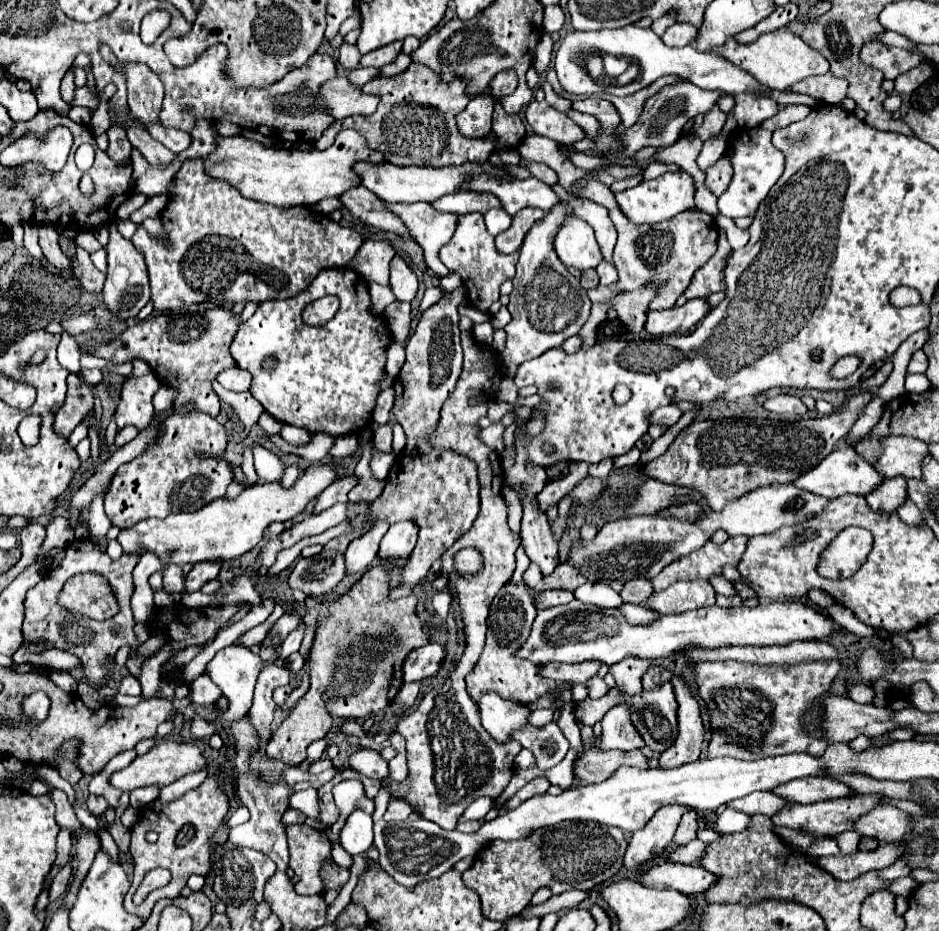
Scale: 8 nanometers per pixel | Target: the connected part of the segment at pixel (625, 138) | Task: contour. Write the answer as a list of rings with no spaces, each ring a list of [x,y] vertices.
[[[691,82],[665,86],[663,90],[659,90],[655,96],[651,96],[645,102],[641,120],[633,128],[629,128],[629,132],[621,130],[619,140],[623,142],[623,154],[617,154],[617,156],[619,158],[633,158],[633,154],[643,146],[665,148],[665,146],[675,144],[681,136],[681,128],[685,126],[685,122],[697,114],[707,114],[717,104],[717,100],[723,96],[727,96],[727,94],[717,94],[717,90],[701,90]]]

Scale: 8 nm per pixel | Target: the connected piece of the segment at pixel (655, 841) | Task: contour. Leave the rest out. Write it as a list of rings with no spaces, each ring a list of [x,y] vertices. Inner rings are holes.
[[[669,804],[657,810],[653,820],[649,820],[649,824],[641,832],[635,832],[631,836],[629,848],[625,852],[625,866],[629,870],[637,870],[643,864],[655,860],[669,846],[681,816],[689,810],[689,806],[681,804]]]

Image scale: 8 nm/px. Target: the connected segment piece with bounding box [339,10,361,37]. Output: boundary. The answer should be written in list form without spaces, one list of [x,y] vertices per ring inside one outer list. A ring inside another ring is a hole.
[[[358,10],[347,18],[341,25],[339,33],[342,37],[347,35],[350,31],[357,29],[361,26],[361,16]]]

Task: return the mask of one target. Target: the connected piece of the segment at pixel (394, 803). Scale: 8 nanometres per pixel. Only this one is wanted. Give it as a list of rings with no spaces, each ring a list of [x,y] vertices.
[[[389,800],[389,808],[385,812],[385,820],[391,822],[391,820],[407,820],[411,816],[411,806],[407,806],[407,802],[403,800]]]

